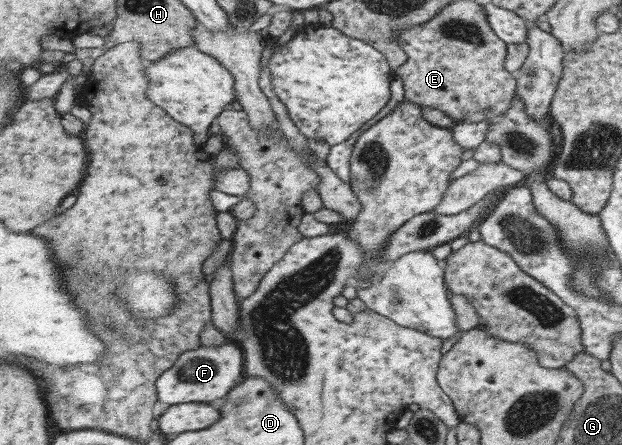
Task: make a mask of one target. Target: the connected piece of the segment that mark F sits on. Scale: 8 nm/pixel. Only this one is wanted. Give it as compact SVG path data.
M229 340L223 346L201 346L185 352L160 376L156 382L158 400L168 404L221 400L244 378L244 351L239 343Z

